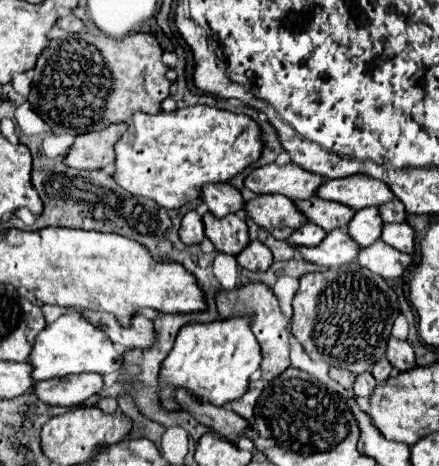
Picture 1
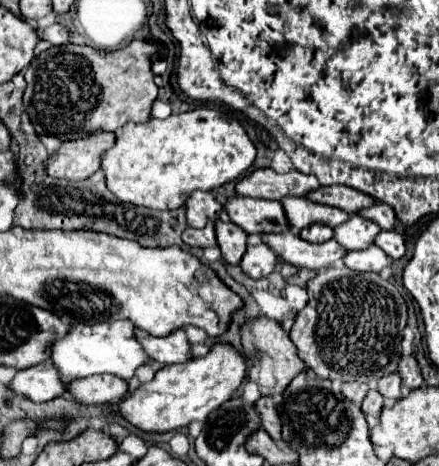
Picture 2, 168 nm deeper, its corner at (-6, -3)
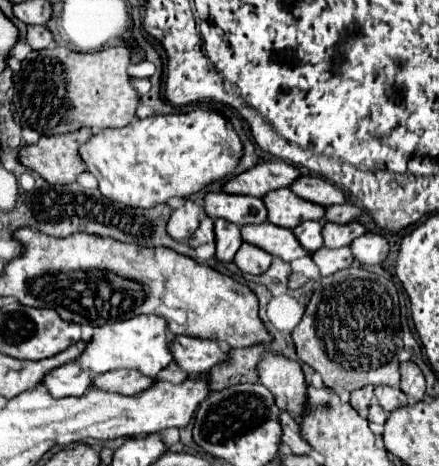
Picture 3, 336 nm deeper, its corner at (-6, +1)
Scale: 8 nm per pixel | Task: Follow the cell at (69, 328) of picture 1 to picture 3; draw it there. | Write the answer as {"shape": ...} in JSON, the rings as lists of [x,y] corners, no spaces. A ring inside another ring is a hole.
{"shape":[[[138,315],[118,323],[94,327],[94,333],[86,343],[82,357],[78,357],[78,365],[82,365],[82,369],[90,369],[92,373],[106,373],[114,369],[138,369],[148,377],[156,377],[160,369],[172,363],[168,339],[170,331],[166,329],[166,321],[158,315]]]}

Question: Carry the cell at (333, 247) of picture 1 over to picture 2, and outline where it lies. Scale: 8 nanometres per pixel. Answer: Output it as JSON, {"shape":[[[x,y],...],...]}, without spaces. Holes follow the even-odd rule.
{"shape":[[[294,231],[264,233],[264,243],[286,263],[306,269],[328,267],[332,263],[338,263],[346,255],[346,251],[334,239],[322,245],[314,245],[300,239],[300,235]]]}

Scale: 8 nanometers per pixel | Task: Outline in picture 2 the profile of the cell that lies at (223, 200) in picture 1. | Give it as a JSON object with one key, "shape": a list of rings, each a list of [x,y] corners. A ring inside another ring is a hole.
{"shape":[[[192,193],[186,201],[186,225],[192,229],[202,229],[208,221],[214,221],[222,213],[222,205],[212,193]]]}

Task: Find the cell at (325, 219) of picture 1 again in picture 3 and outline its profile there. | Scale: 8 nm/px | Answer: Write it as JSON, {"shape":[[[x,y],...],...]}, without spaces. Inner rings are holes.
{"shape":[[[290,189],[270,191],[266,197],[262,197],[262,201],[268,209],[268,221],[278,227],[294,229],[296,225],[300,225],[300,221],[308,219],[320,221],[322,217],[326,217],[326,207],[304,201],[302,197],[294,195]]]}

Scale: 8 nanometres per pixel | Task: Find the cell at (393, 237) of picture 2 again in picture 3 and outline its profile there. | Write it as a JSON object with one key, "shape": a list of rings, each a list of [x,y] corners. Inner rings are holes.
{"shape":[[[366,233],[366,235],[358,237],[358,239],[354,239],[350,249],[352,249],[354,257],[364,265],[382,263],[390,253],[388,239],[382,237],[380,233]]]}

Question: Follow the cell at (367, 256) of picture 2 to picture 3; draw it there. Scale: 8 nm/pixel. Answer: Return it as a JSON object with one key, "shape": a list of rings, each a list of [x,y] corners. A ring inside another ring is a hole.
{"shape":[[[320,247],[314,255],[312,255],[314,263],[320,267],[320,273],[322,275],[332,275],[348,265],[354,263],[354,255],[350,253],[348,247],[342,247],[342,249],[326,249],[326,247]]]}

